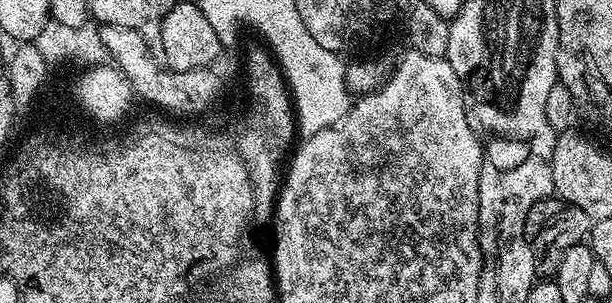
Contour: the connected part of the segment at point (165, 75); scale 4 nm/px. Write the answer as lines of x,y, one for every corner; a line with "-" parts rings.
118,25
99,26
99,33
103,38
104,46
109,54
111,62
125,75
132,87
133,94
148,103
152,103
162,109
168,109
182,115
196,115
210,108
219,99
237,69
240,69
239,40
226,42
220,40
221,51
216,59
202,68
194,68
192,71
180,73
167,69
160,69
160,63
153,49
138,31
132,28
124,28

